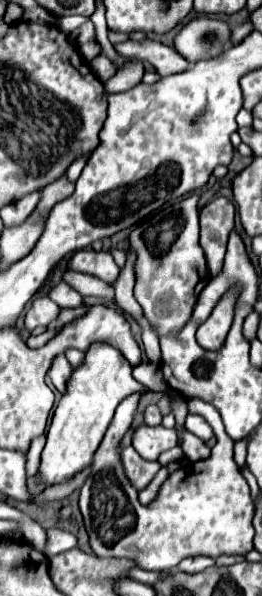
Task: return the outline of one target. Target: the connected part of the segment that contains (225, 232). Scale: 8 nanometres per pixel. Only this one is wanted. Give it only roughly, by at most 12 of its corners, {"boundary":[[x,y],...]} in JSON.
{"boundary":[[216,198],[200,210],[200,246],[212,276],[234,228],[234,204]]}

